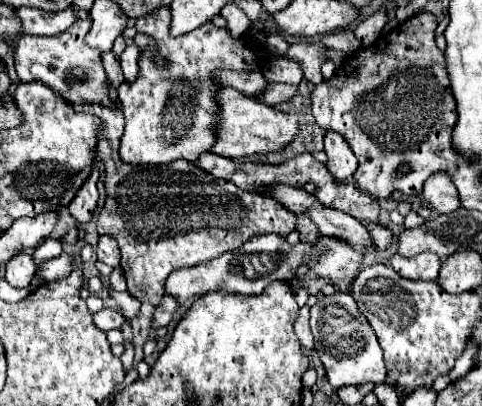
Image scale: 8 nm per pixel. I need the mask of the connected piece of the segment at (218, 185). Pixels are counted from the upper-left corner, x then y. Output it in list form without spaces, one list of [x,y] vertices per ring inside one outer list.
[[[108,83],[108,95],[110,95],[110,101],[112,101],[112,107],[104,107],[100,103],[90,103],[90,105],[84,105],[84,107],[90,107],[90,111],[86,113],[92,113],[96,115],[100,121],[102,121],[102,129],[98,133],[98,145],[96,145],[96,157],[98,161],[104,163],[106,167],[106,179],[104,179],[104,187],[106,187],[106,203],[104,207],[100,209],[100,215],[98,215],[98,231],[106,231],[110,235],[116,237],[118,245],[120,245],[120,251],[122,251],[122,269],[124,269],[124,277],[126,277],[126,283],[128,283],[128,293],[132,297],[136,297],[140,303],[150,303],[150,305],[158,305],[158,301],[162,299],[164,295],[164,283],[168,279],[168,275],[176,269],[182,269],[182,267],[194,267],[194,265],[200,265],[208,259],[214,259],[214,257],[220,257],[222,253],[226,251],[234,251],[234,249],[240,249],[250,237],[254,235],[262,235],[262,233],[282,233],[282,235],[288,235],[290,231],[296,229],[296,221],[298,217],[294,213],[290,213],[288,209],[284,209],[282,205],[278,205],[278,201],[270,199],[268,195],[262,195],[262,193],[250,193],[250,191],[242,191],[238,189],[234,183],[228,181],[228,185],[224,185],[224,181],[220,179],[214,179],[210,177],[208,173],[204,173],[202,169],[198,169],[196,165],[192,165],[190,161],[174,161],[174,163],[168,163],[168,165],[126,165],[124,161],[120,161],[118,157],[118,143],[120,143],[120,137],[122,137],[122,131],[124,131],[124,113],[122,113],[122,103],[118,99],[118,93],[116,93],[116,87],[110,87]]]

